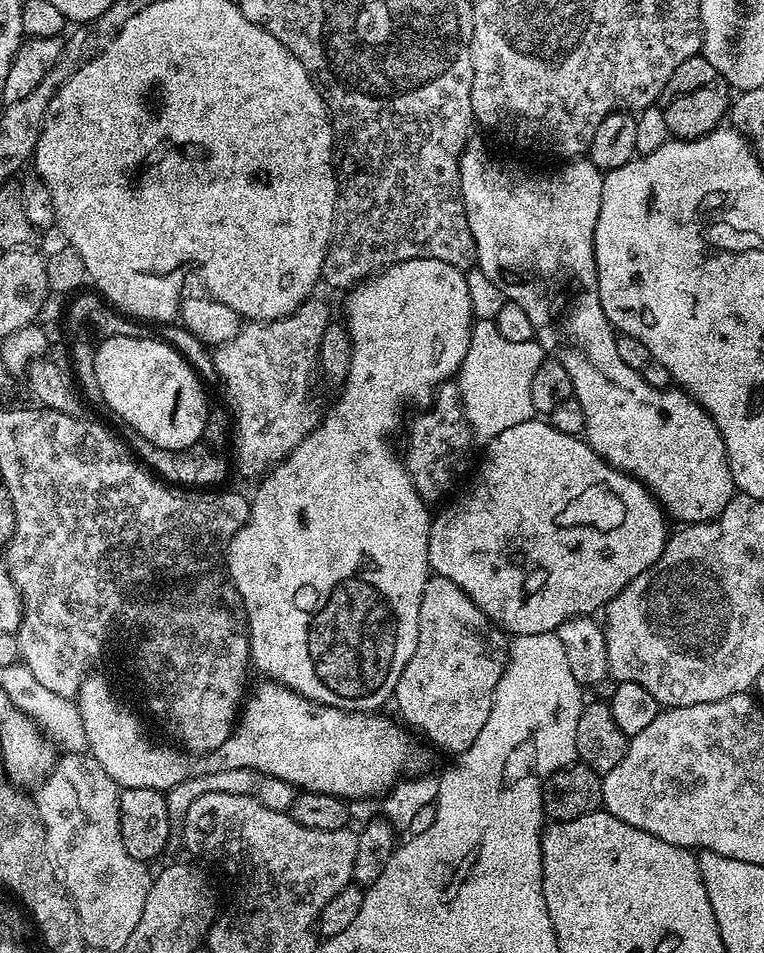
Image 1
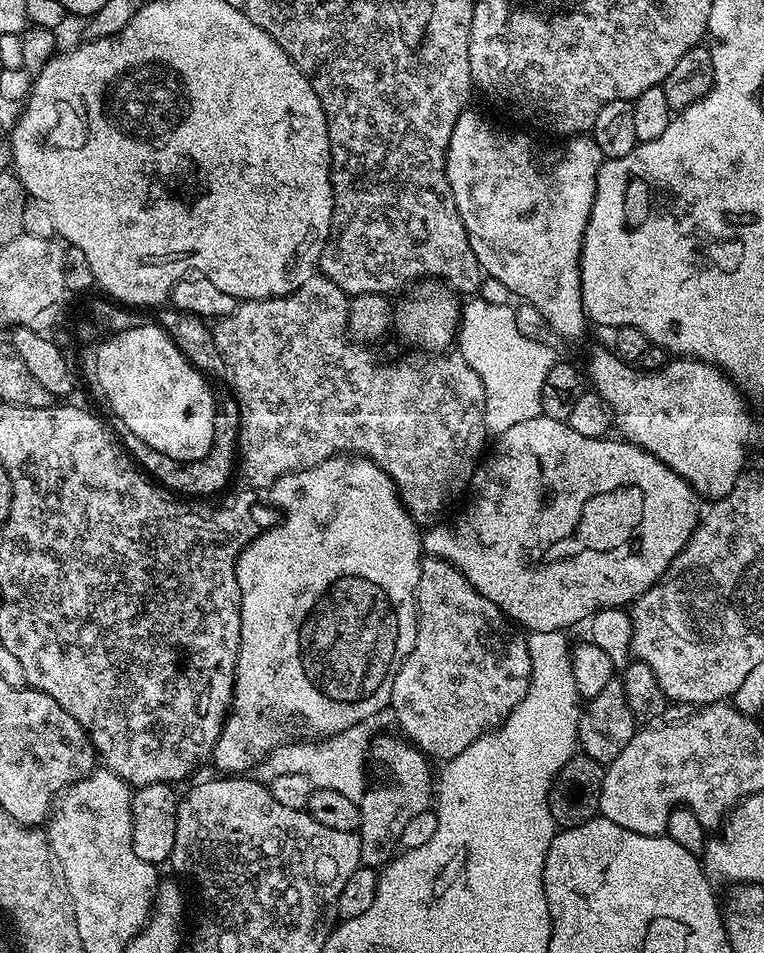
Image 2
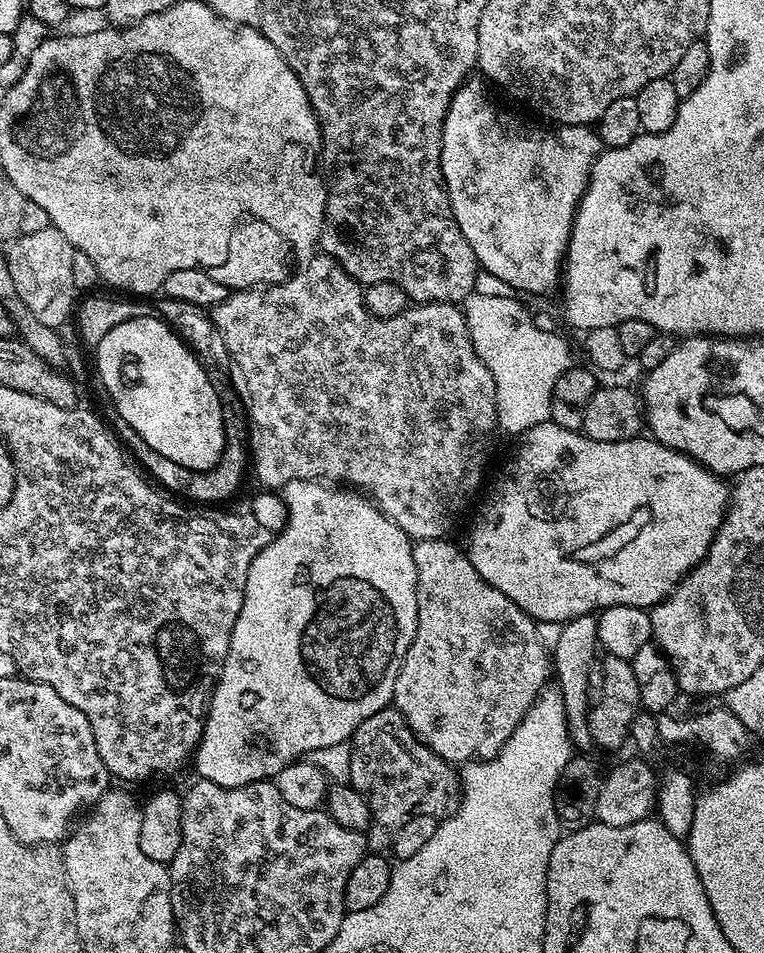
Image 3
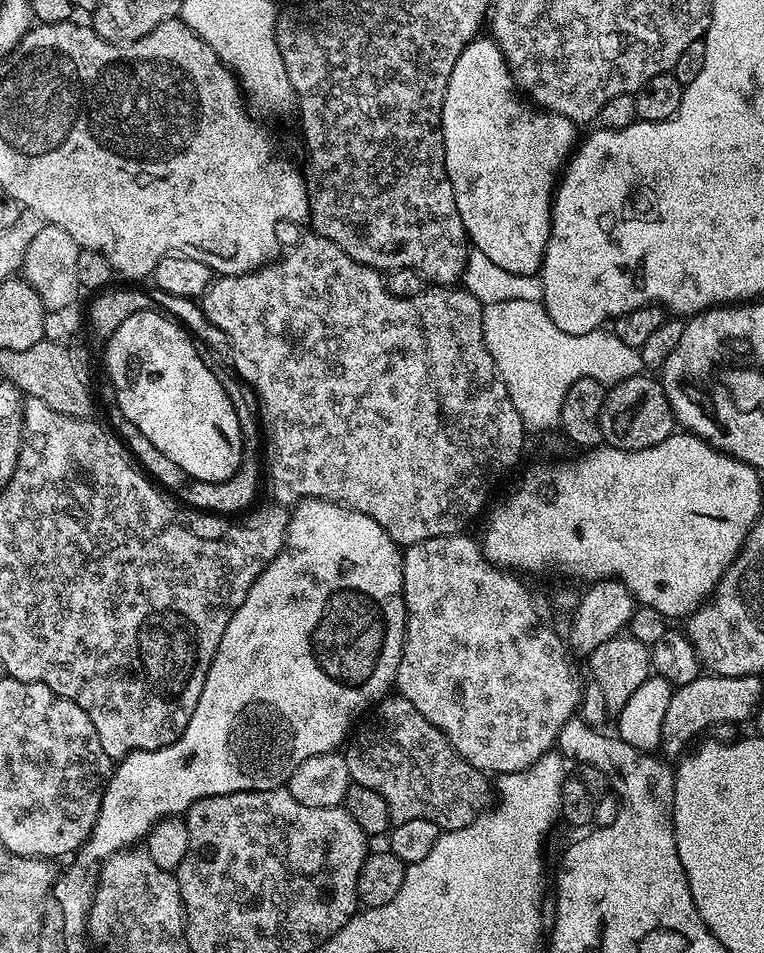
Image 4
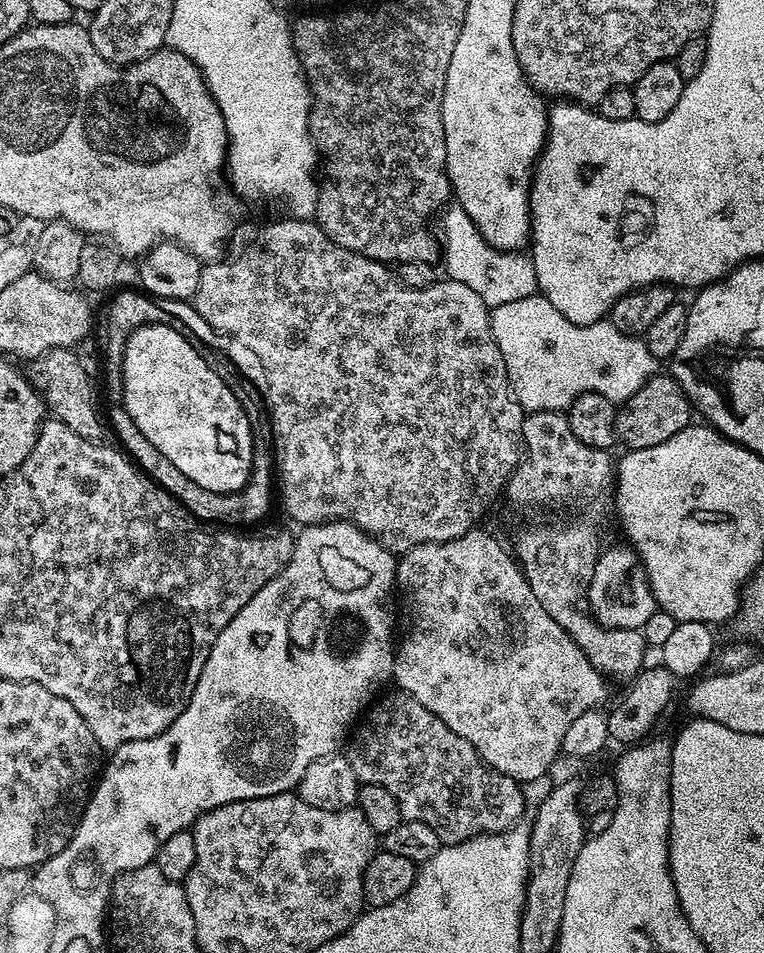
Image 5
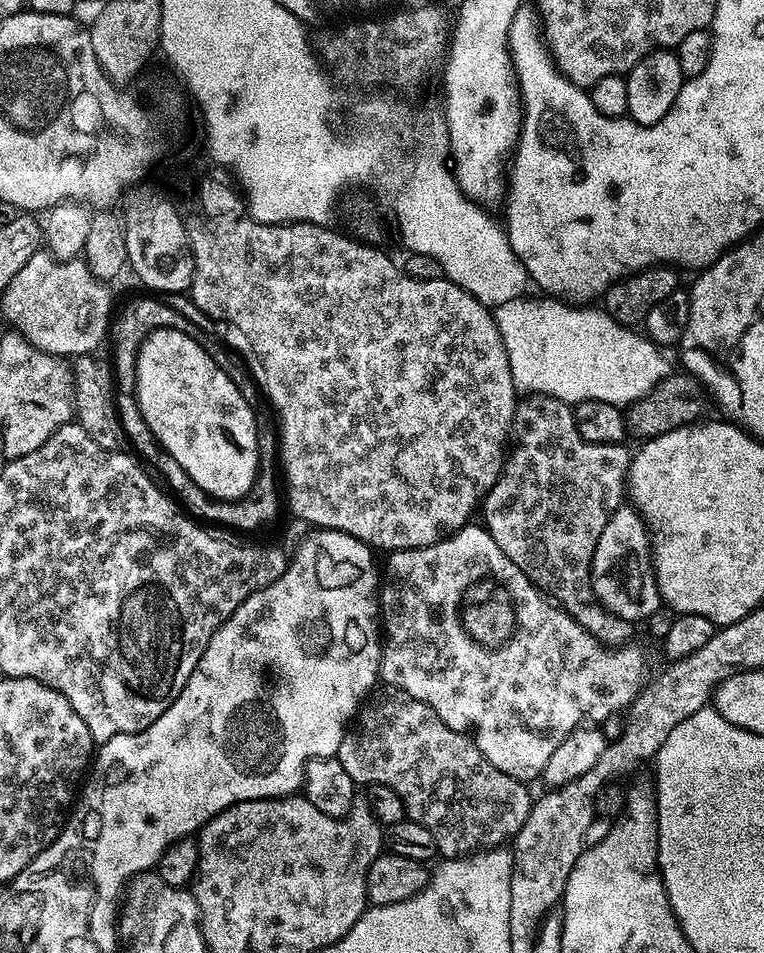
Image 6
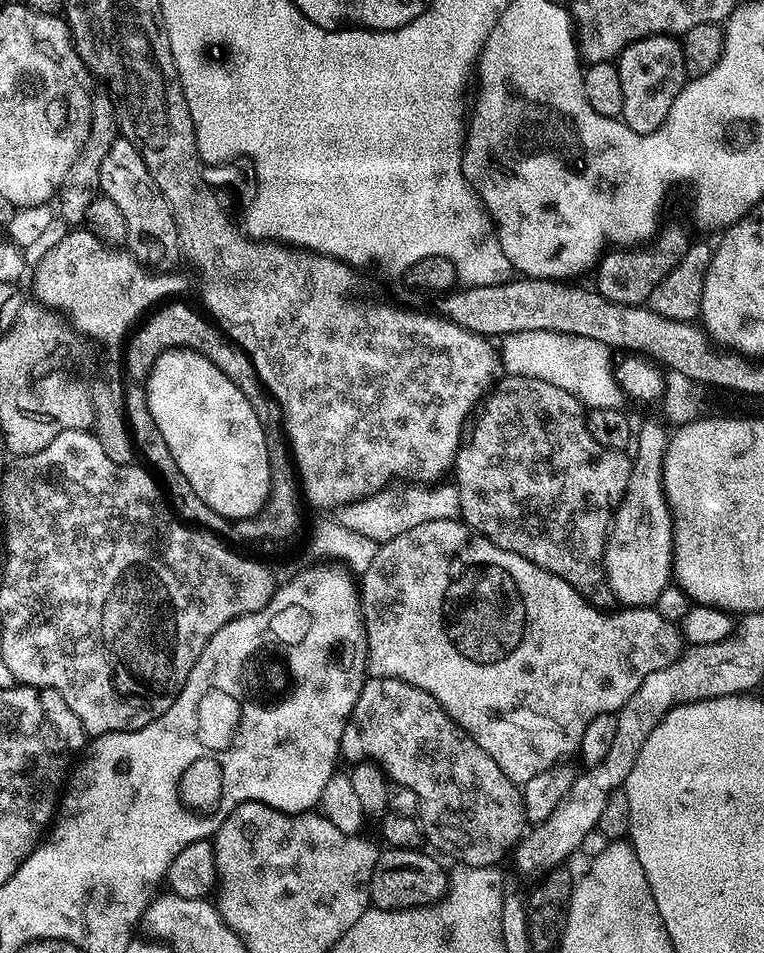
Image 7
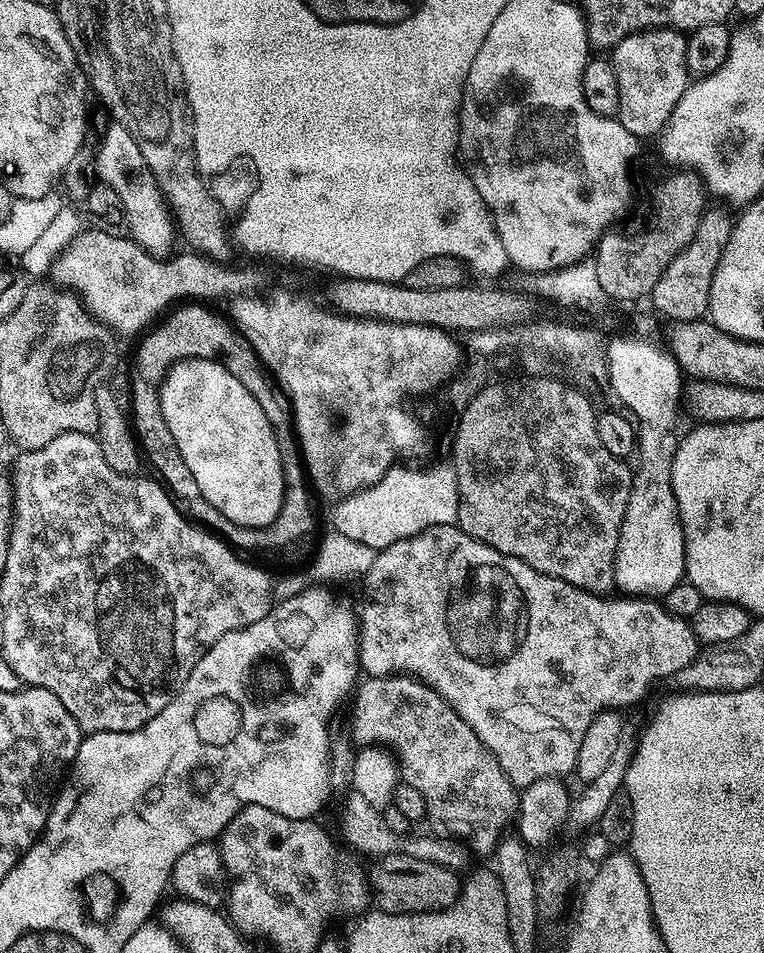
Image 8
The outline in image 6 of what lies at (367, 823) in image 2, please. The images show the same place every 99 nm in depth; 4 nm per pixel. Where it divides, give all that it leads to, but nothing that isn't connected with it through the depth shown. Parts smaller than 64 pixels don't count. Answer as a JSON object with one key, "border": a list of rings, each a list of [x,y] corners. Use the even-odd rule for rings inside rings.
{"border":[[[384,686],[367,697],[366,703],[356,713],[354,723],[345,732],[335,759],[346,766],[346,774],[350,774],[356,785],[390,786],[390,790],[400,795],[407,819],[430,830],[437,853],[444,860],[467,858],[507,845],[518,830],[522,830],[534,803],[534,796],[528,793],[529,785],[525,781],[502,774],[502,770],[498,770],[498,766],[494,766],[486,754],[478,750],[469,733],[450,730],[450,726],[446,726],[446,722],[442,722],[442,718],[438,718],[426,702],[410,698],[410,694],[401,688]]]}

